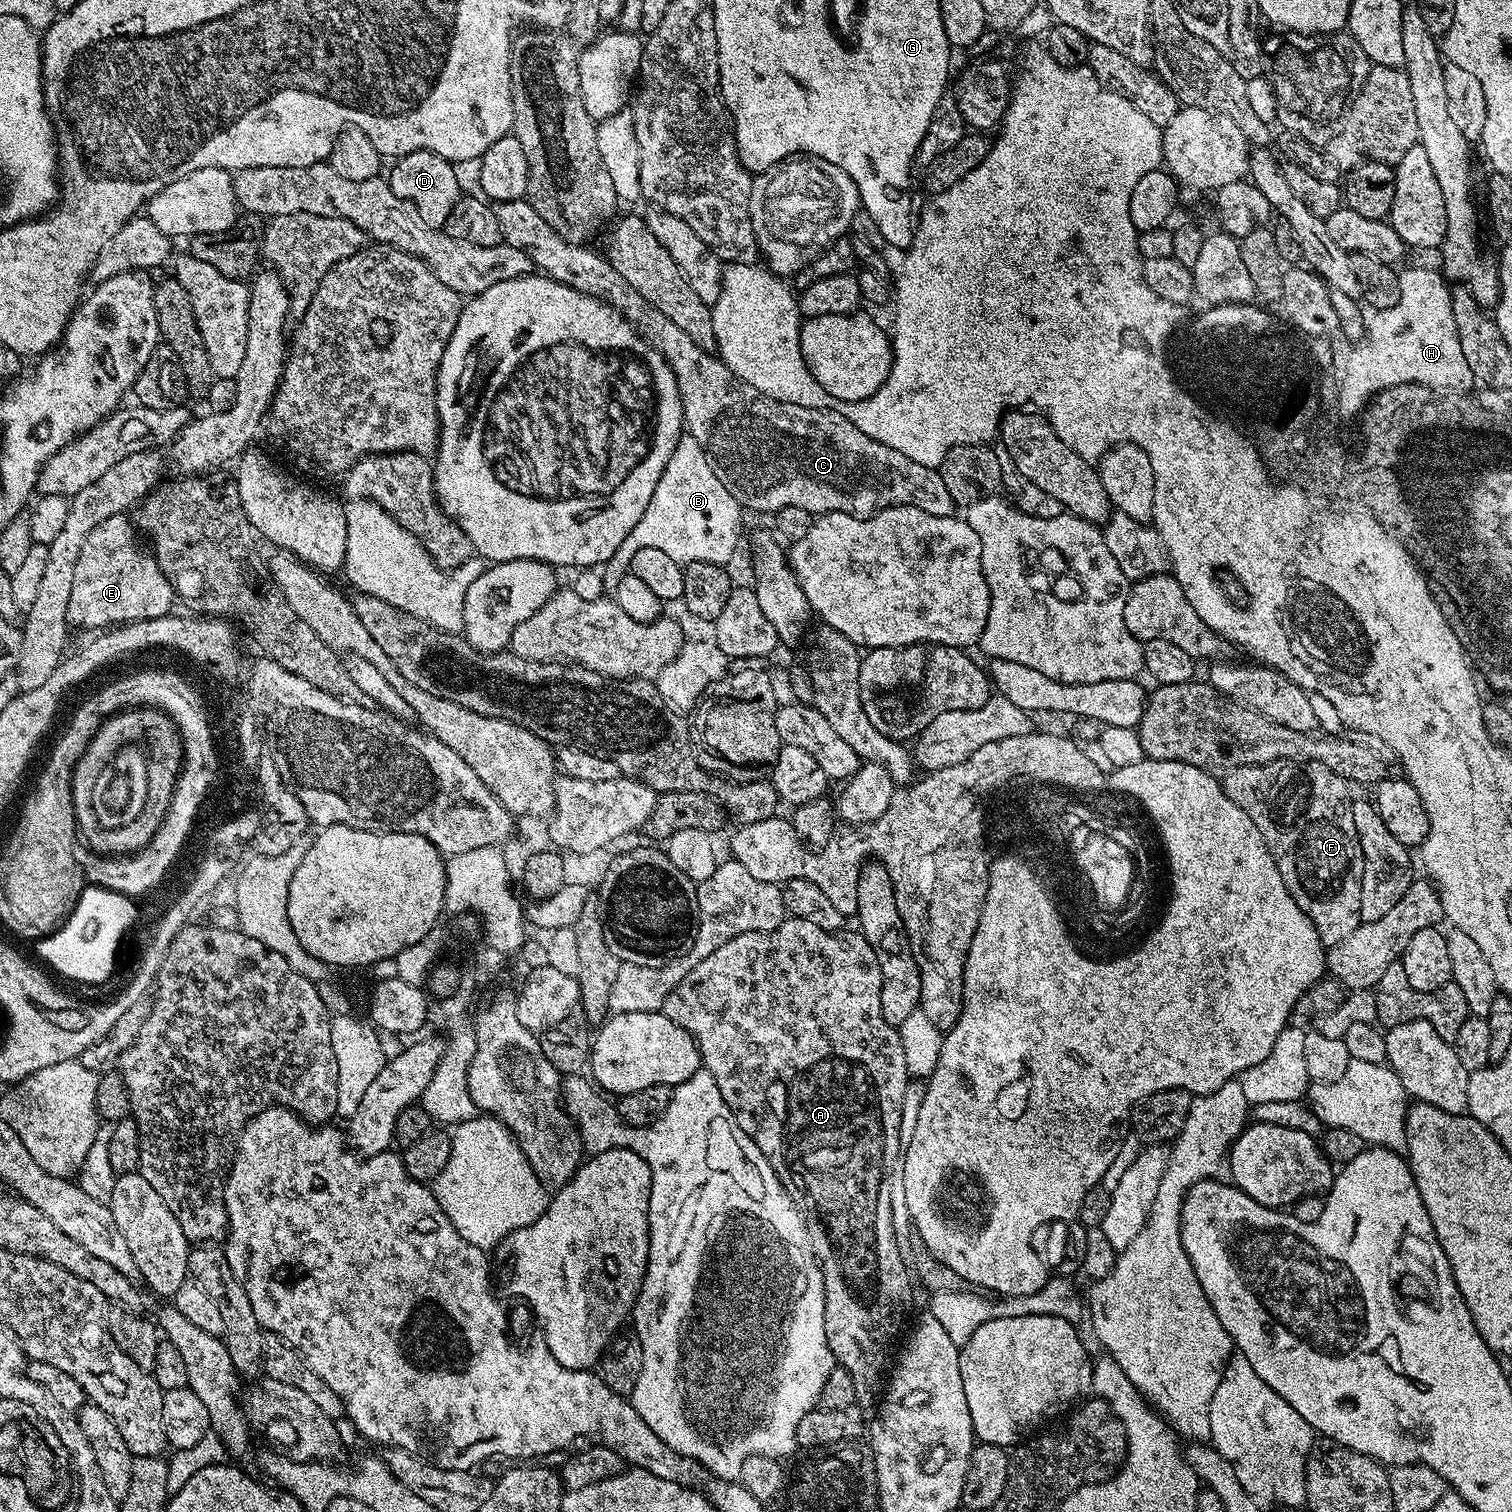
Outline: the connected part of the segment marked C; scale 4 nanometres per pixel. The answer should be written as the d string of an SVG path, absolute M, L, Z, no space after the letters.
M327 162L301 168L282 168L277 172L254 168L250 176L252 197L248 204L253 213L272 218L312 214L348 219L373 241L395 241L405 252L424 261L438 282L446 282L446 286L464 298L481 296L495 284L529 275L533 271L532 263L538 264L539 269L551 279L611 305L631 327L637 327L636 330L655 350L662 353L675 374L687 431L698 438L714 464L720 466L724 463L732 467L730 487L741 505L748 506L753 492L772 510L802 506L802 510L813 514L851 512L854 516L872 515L872 504L876 504L876 468L872 468L872 476L860 468L860 456L864 456L860 448L852 448L852 452L848 452L844 444L832 444L832 440L828 440L832 432L812 428L812 424L804 424L804 420L792 420L785 405L734 378L721 359L698 347L670 318L646 302L605 257L583 255L580 250L575 251L578 253L573 256L573 251L568 248L555 253L552 244L544 244L544 252L536 252L536 248L527 248L525 252L517 248L497 251L463 244L447 236L443 230L421 224L411 211L406 210L404 201L399 200L394 190L390 190L387 179L350 182L344 180L342 174L334 174Z

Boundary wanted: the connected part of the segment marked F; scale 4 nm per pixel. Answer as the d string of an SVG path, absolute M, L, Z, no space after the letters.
M1286 760L1274 764L1242 766L1241 768L1235 768L1232 772L1223 773L1222 787L1224 793L1230 798L1230 802L1237 804L1252 819L1254 826L1258 826L1258 830L1268 847L1268 853L1274 858L1274 862L1282 874L1282 882L1286 882L1286 890L1294 898L1294 902L1298 902L1302 914L1306 914L1306 918L1310 918L1310 922L1314 926L1314 930L1318 934L1320 941L1326 946L1331 946L1342 942L1342 938L1350 938L1350 934L1354 934L1354 930L1361 924L1360 911L1362 910L1362 870L1364 869L1364 855L1360 849L1360 835L1356 832L1358 817L1352 813L1352 804L1348 801L1348 788L1344 785L1343 778L1338 773L1331 772L1327 768L1328 766L1324 762L1297 762L1294 760Z

